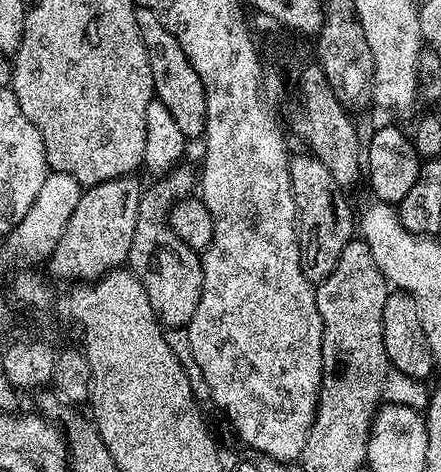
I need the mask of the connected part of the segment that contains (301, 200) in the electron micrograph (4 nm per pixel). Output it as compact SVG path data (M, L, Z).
M310 153L293 154L288 160L290 183L294 193L296 218L300 228L300 264L302 273L313 285L319 283L330 273L334 273L334 265L338 265L338 257L342 257L342 249L354 237L354 207L348 204L345 188L334 181L334 173L322 165Z

